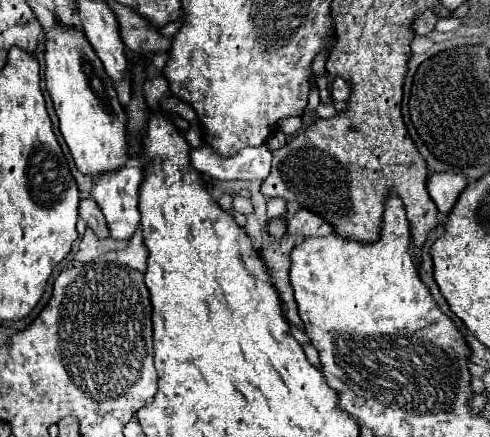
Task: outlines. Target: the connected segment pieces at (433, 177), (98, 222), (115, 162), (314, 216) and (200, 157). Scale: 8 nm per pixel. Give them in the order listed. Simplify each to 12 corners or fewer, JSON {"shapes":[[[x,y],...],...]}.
{"shapes":[[[430,173],[426,187],[448,215],[468,185],[462,173]],[[92,199],[80,201],[80,217],[106,239],[110,235],[106,219]],[[80,29],[46,35],[46,89],[80,173],[128,161],[126,111]],[[302,207],[288,219],[288,233],[320,237],[332,225],[318,213]],[[208,143],[192,153],[192,165],[212,179],[266,179],[272,153],[244,147],[232,157]]]}

